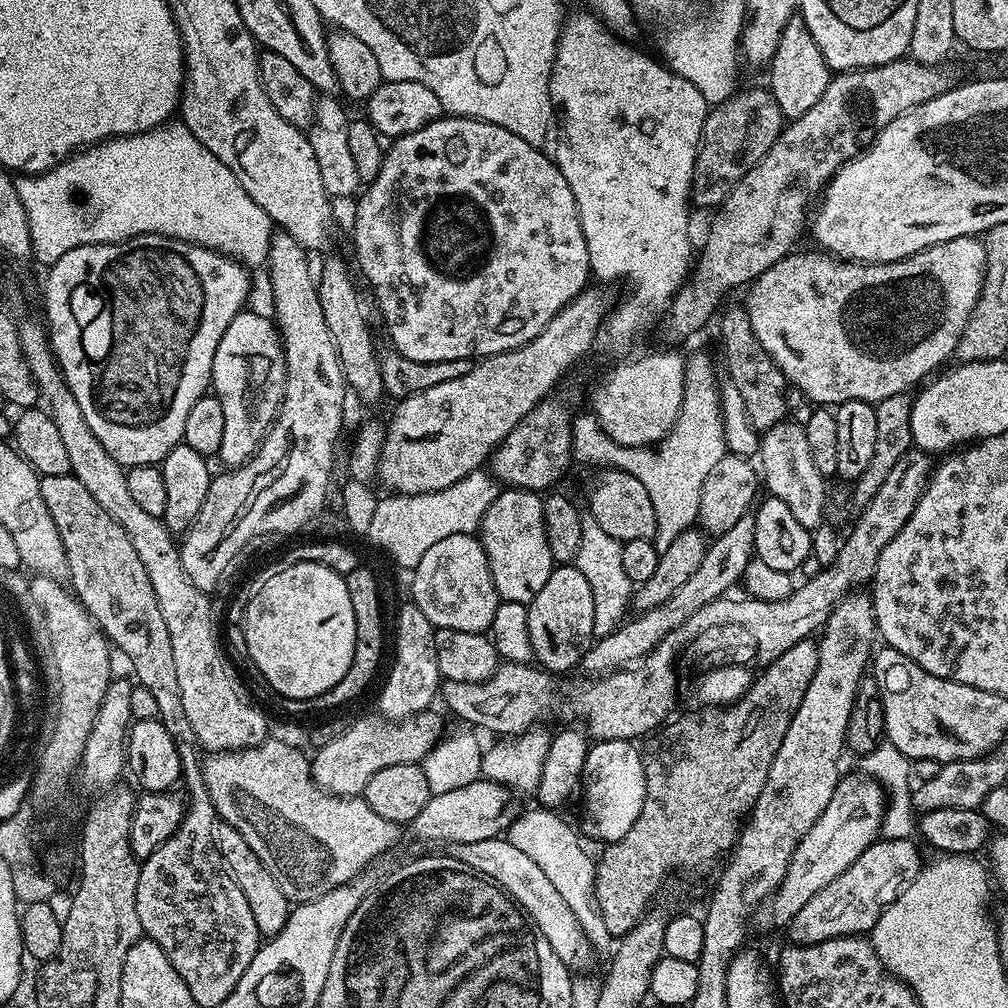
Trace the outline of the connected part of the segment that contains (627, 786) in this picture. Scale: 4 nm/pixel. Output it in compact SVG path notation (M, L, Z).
M597 740L586 754L586 766L582 777L582 796L584 792L584 830L583 835L592 840L604 840L605 845L613 844L630 826L634 826L646 798L646 774L641 749L631 740Z

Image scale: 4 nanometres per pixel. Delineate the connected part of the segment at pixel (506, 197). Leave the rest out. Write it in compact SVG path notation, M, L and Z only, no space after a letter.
M451 114L441 115L440 119L422 126L422 130L414 130L414 134L395 137L387 145L378 178L374 178L374 182L367 185L366 191L355 201L356 233L352 240L356 243L356 260L368 278L368 284L376 295L376 304L384 315L384 324L392 339L391 347L410 358L410 362L429 364L458 358L483 358L509 352L512 348L521 348L533 340L552 321L554 314L566 307L589 283L586 238L582 234L574 190L570 190L570 182L562 178L562 170L555 159L551 155L543 156L540 151L537 145L518 138L518 134L502 126L475 120L472 116Z

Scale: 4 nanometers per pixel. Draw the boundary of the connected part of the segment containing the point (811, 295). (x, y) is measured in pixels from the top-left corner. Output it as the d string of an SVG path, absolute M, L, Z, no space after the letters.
M974 236L954 238L950 242L930 246L913 256L904 255L898 262L889 264L862 264L850 260L837 260L835 256L827 255L823 251L815 251L797 251L795 254L784 256L777 264L770 266L770 270L766 270L757 280L752 281L747 289L747 292L749 291L748 304L746 303L746 311L750 318L750 326L754 330L754 338L758 338L758 342L762 342L762 350L766 350L766 354L770 354L770 358L774 358L785 381L795 391L801 392L809 402L816 406L835 406L851 400L861 400L875 406L886 398L905 395L909 391L907 388L914 387L919 380L927 381L937 371L935 368L939 364L953 359L962 330L966 330L966 322L978 302L980 288L984 284L983 239Z

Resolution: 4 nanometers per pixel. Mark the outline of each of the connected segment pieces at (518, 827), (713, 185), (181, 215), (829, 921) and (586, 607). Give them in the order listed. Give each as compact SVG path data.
M542 806L536 808L536 810L526 813L523 811L519 818L513 821L506 833L506 838L518 850L522 850L522 854L529 855L541 867L546 878L553 883L558 894L570 906L570 910L573 910L580 929L590 942L593 951L597 955L609 955L615 949L616 940L607 930L606 924L602 921L602 916L595 906L595 861L584 850L580 836L572 840L572 836L576 832L573 825L569 825L558 816L559 813L551 809Z
M764 86L737 91L723 104L715 105L708 113L700 149L696 151L691 203L709 210L719 206L745 174L758 166L785 127L786 119L774 94Z
M169 122L161 127L152 128L149 132L136 132L133 136L113 136L110 140L101 140L99 144L91 145L69 156L61 164L54 165L48 172L21 176L24 177L16 180L18 198L22 198L22 206L30 222L33 255L37 261L40 259L44 266L58 262L58 258L62 258L66 250L74 250L78 246L118 244L121 240L129 240L135 236L173 236L175 240L189 240L192 244L201 244L203 248L213 248L221 256L231 256L249 270L263 269L267 265L268 251L274 235L271 218L266 214L266 210L262 210L262 206L258 206L258 202L254 202L254 198L250 198L250 194L246 194L246 190L242 190L235 174L219 158L210 154L210 150L206 150L206 146L202 146L202 142L198 142L198 138L194 138L194 134L190 134L190 130L182 122Z
M877 838L834 882L824 884L798 914L794 914L791 924L787 925L791 939L797 944L821 944L838 936L854 936L871 933L878 922L880 913L896 901L896 897L920 873L922 859L916 849L917 841L886 840Z
M575 566L553 567L546 586L534 594L527 606L528 646L535 663L553 674L571 673L568 671L579 665L594 643L594 594L590 594L590 582Z

